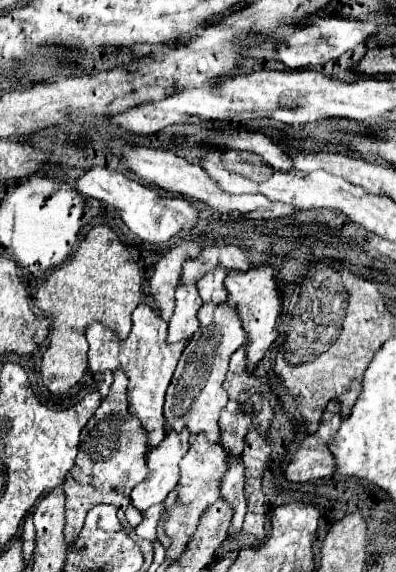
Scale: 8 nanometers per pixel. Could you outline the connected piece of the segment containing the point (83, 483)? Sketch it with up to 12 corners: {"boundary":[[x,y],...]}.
{"boundary":[[127,377],[81,431],[63,483],[65,541],[99,503],[119,511],[149,473]]}

